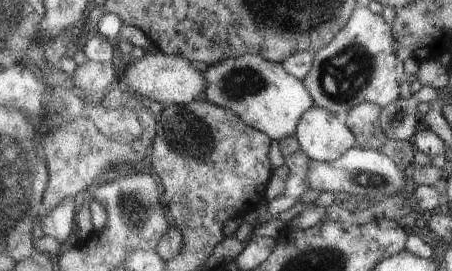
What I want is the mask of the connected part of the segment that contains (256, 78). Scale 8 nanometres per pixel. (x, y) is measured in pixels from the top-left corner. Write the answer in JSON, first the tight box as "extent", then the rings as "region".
{"extent":[203,55,316,142],"region":[[[259,55],[226,58],[204,66],[204,70],[206,90],[203,97],[208,102],[234,110],[243,122],[278,142],[296,136],[304,114],[316,106],[313,95],[302,80],[290,75],[282,63],[274,63]]]}

